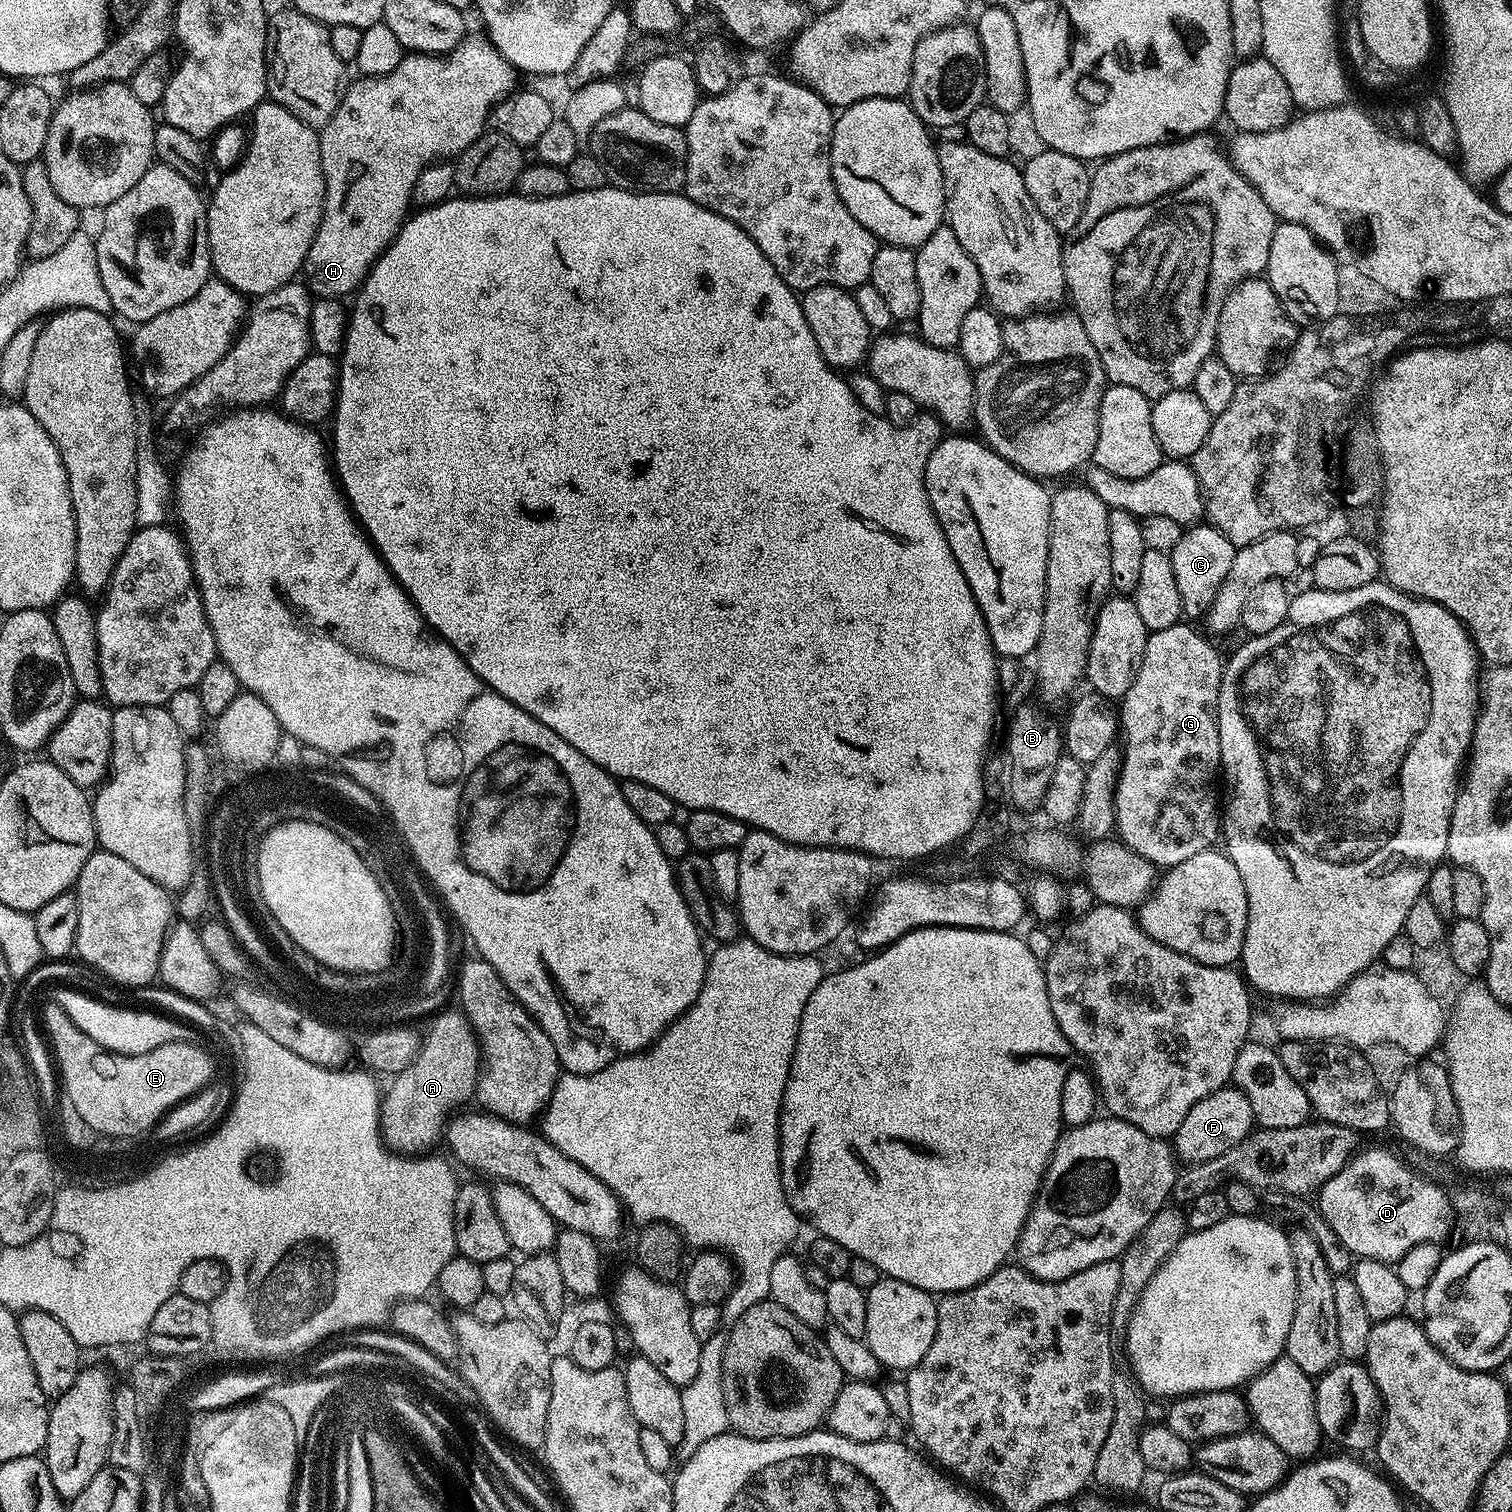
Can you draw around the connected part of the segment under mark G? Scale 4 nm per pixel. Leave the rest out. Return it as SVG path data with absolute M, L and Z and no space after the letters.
M1181 622L1174 626L1166 626L1166 630L1158 630L1149 635L1146 642L1146 650L1142 654L1142 666L1138 666L1138 674L1126 690L1118 704L1118 736L1124 740L1124 748L1120 752L1120 772L1116 775L1116 793L1114 794L1114 814L1116 815L1115 835L1134 854L1142 854L1157 869L1167 870L1175 866L1178 862L1186 862L1186 858L1191 858L1194 854L1202 854L1217 843L1222 832L1222 816L1218 811L1218 800L1216 804L1216 780L1218 784L1218 773L1220 767L1220 739L1218 738L1218 722L1216 721L1216 707L1218 706L1218 694L1220 693L1220 683L1224 673L1225 661L1220 660L1220 652L1203 636L1200 632L1195 632L1188 622Z

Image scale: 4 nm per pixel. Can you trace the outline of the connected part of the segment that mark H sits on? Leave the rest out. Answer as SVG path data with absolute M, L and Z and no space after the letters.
M466 38L453 52L444 55L408 54L405 55L402 62L398 62L398 66L394 66L394 70L390 70L390 74L360 78L357 79L357 84L356 81L349 83L338 110L334 110L334 118L330 118L330 122L319 133L322 174L324 175L324 213L320 219L318 230L314 234L314 242L310 242L310 250L306 254L302 269L303 283L313 297L321 300L340 300L345 298L344 296L349 295L348 297L351 297L359 289L364 279L367 278L372 263L388 249L388 245L391 244L397 232L400 231L400 225L404 223L409 215L410 205L412 204L412 191L414 190L414 182L418 182L418 174L422 174L422 170L426 170L426 166L459 156L479 136L484 135L492 109L517 87L516 79L518 79L516 69L513 68L509 60L502 58L502 54L492 44L491 40L487 38L481 38L481 40Z

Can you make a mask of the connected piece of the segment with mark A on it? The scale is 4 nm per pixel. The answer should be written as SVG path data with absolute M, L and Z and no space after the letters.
M444 1010L435 1017L436 1020L428 1028L428 1033L423 1033L420 1051L416 1053L416 1059L406 1070L397 1072L391 1077L392 1084L382 1096L382 1132L387 1141L402 1154L418 1154L428 1150L436 1139L441 1139L449 1119L450 1111L457 1109L476 1095L476 1086L480 1082L482 1071L482 1040L477 1029L463 1011L448 1012Z

